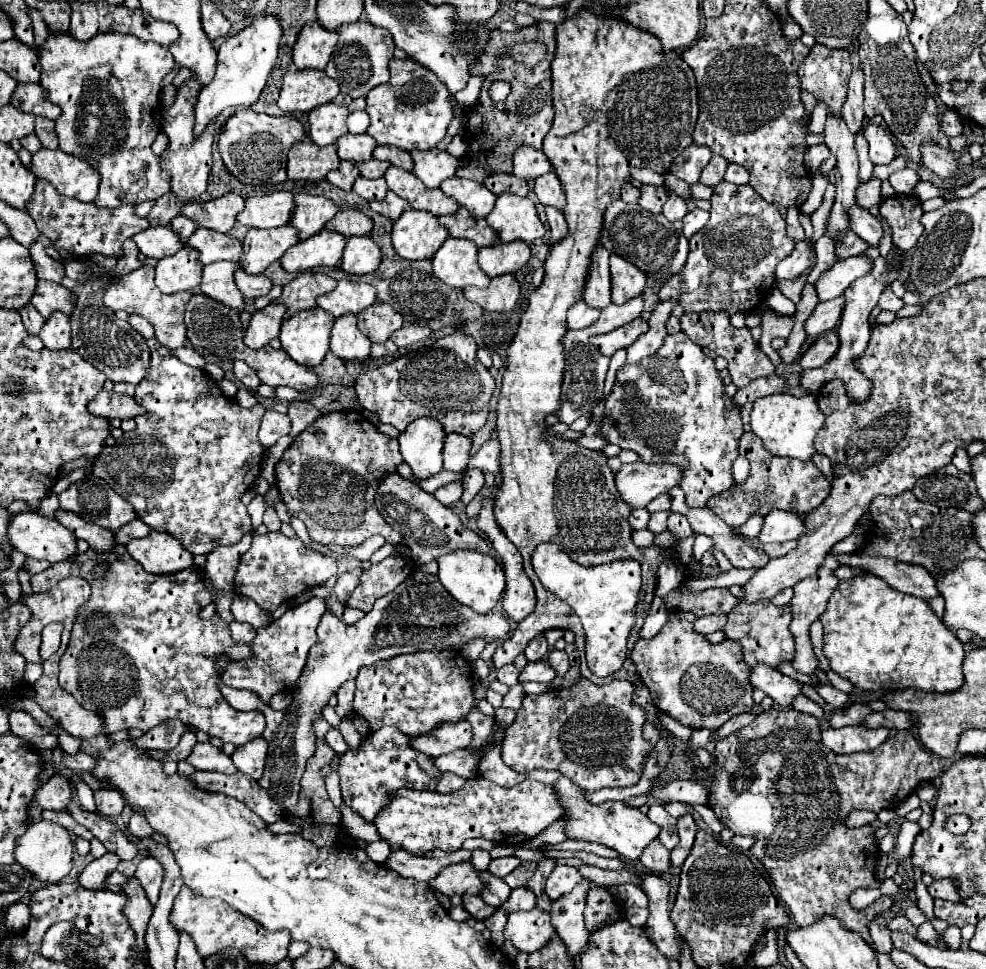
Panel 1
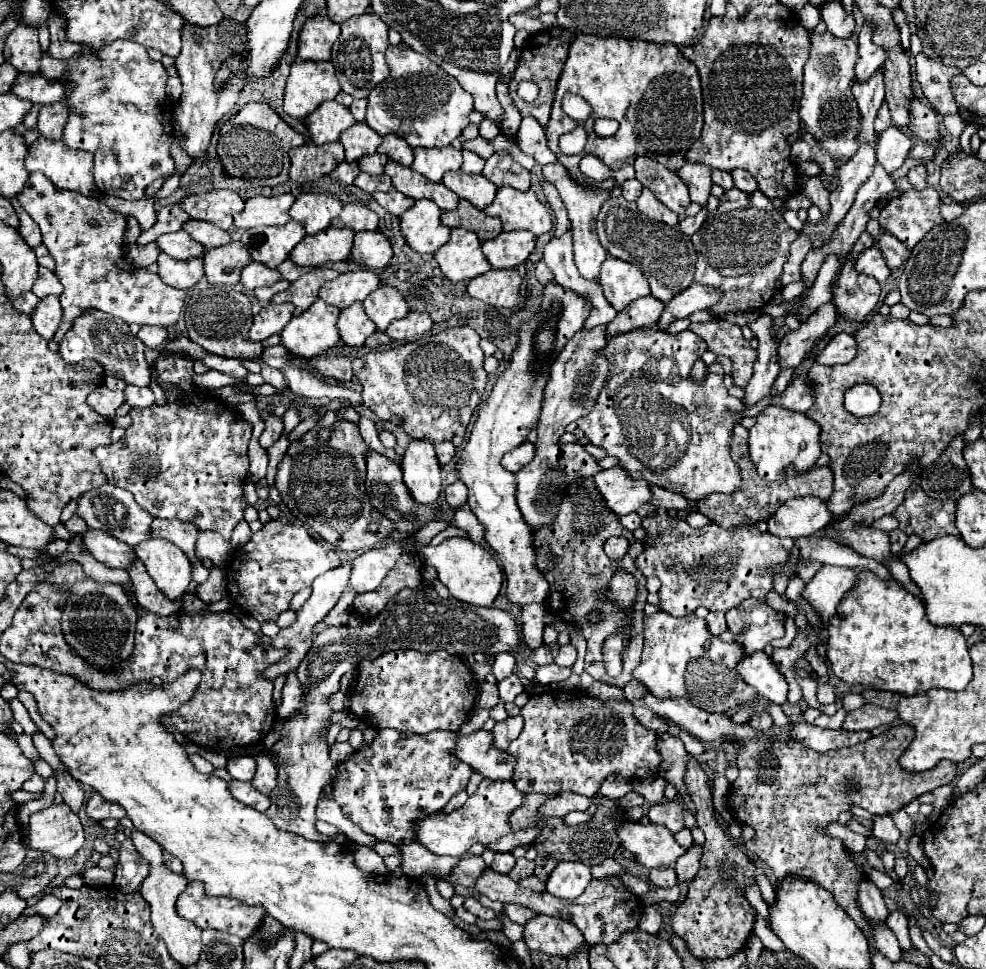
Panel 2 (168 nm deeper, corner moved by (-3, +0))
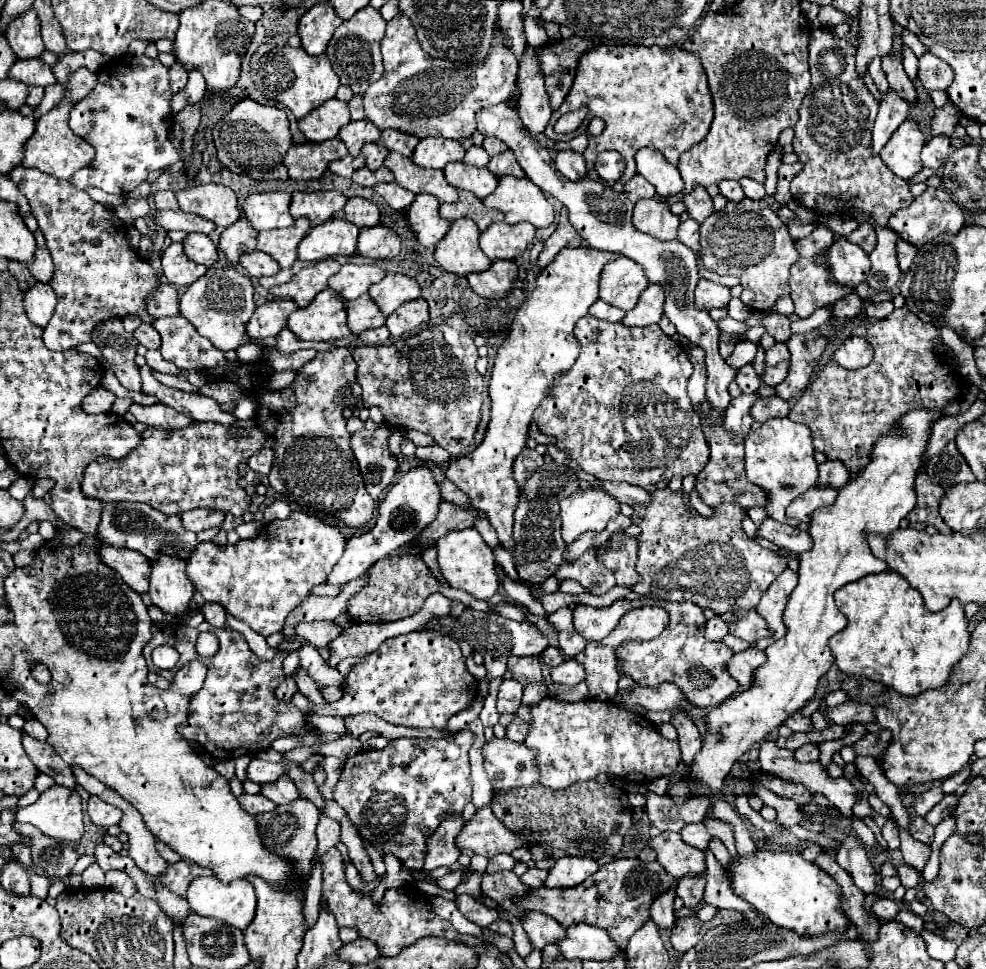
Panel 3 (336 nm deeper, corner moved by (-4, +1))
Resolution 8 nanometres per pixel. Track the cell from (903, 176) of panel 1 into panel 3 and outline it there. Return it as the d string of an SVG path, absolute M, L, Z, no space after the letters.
M934 136L924 148L922 148L922 164L926 168L940 168L948 156L952 152L952 144L950 144L950 138L946 136Z

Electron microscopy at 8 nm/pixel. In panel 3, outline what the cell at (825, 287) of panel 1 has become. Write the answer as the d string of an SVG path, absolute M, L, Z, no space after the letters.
M876 228L878 244L870 252L870 274L866 282L874 292L892 292L900 280L900 268L896 260L896 242L898 234L890 228Z

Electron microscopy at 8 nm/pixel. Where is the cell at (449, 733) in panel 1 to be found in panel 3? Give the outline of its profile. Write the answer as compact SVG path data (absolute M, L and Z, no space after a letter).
M494 738L484 746L484 766L496 790L538 784L536 750L528 750L528 746L520 742Z

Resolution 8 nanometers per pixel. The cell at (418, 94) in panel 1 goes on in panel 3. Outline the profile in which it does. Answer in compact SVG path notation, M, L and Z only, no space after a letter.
M398 14L396 18L392 18L388 22L388 28L386 28L386 36L382 38L382 58L384 58L384 74L378 82L374 82L366 92L364 92L364 112L366 112L366 118L370 122L374 122L380 130L384 128L394 128L394 130L400 130L400 132L406 132L406 134L414 134L418 138L426 138L426 136L442 136L442 138L454 138L454 140L464 140L464 138L470 138L476 130L476 112L486 108L486 106L494 106L494 104L510 104L512 108L516 108L516 104L512 104L512 94L516 90L516 72L518 72L518 60L516 56L512 54L512 50L504 44L504 34L502 34L502 28L496 24L496 38L492 38L492 54L488 54L486 60L480 60L480 62L452 62L452 60L446 60L446 58L432 58L428 56L418 38L416 38L416 30L412 26L412 20L406 18L404 14Z

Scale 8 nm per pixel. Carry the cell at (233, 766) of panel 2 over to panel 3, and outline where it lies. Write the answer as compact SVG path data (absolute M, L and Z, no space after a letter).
M252 758L250 766L248 766L248 778L258 784L276 782L278 778L282 778L286 774L288 774L288 770L284 764L272 764L272 762L264 762L260 758Z

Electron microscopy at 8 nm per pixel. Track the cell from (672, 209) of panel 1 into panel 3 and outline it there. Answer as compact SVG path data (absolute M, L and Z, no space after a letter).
M640 148L636 152L636 166L638 166L638 174L642 174L656 188L656 194L660 198L670 198L682 192L684 182L680 178L678 168L666 162L660 150Z

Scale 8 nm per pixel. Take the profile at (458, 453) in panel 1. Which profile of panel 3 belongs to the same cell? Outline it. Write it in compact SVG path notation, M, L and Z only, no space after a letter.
M418 446L416 458L422 460L422 462L440 464L440 462L448 462L448 460L450 460L450 454L448 454L442 446L432 446L432 448L422 448L422 446Z

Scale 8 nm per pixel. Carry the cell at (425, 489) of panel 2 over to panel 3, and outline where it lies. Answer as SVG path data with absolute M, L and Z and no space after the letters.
M412 468L388 490L386 498L380 500L374 528L366 534L348 538L342 558L336 562L334 570L328 576L328 584L344 584L354 578L360 578L360 574L364 574L376 560L388 556L398 546L412 542L428 524L434 522L440 510L440 502L442 502L440 488L432 478L432 472L428 468Z

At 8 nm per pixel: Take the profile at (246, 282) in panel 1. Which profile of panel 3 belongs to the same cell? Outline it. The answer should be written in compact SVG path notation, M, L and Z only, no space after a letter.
M254 250L250 254L242 254L240 264L246 270L246 274L252 276L252 278L274 276L280 270L280 266L276 266L274 258L268 258L268 254L264 254L260 250Z

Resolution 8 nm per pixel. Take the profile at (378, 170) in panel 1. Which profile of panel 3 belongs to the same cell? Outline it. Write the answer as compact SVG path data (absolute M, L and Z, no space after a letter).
M374 142L374 144L366 144L366 146L362 148L362 154L366 156L366 166L368 166L370 170L376 170L376 168L382 166L388 150L386 150L384 146L380 146L380 144Z

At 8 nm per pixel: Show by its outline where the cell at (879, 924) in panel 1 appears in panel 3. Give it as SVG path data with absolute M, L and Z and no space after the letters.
M846 836L836 852L836 860L838 864L854 878L856 886L864 892L864 894L872 894L874 886L876 886L876 872L866 856L866 850L862 846L862 842L856 836Z

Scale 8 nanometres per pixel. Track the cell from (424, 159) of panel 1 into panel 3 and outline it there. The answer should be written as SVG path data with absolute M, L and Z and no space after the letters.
M422 138L412 154L412 160L424 168L444 168L448 162L460 162L464 148L450 138Z

